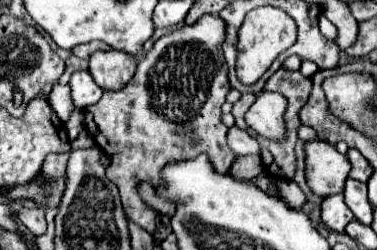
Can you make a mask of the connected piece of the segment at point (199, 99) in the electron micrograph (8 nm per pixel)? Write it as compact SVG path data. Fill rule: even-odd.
M203 16L203 18L199 18L193 26L183 26L183 28L179 28L179 30L175 30L175 32L171 32L171 34L159 38L159 40L155 42L155 46L139 60L137 72L135 72L135 76L131 78L131 82L129 82L125 88L121 88L119 92L105 92L105 94L101 96L101 100L99 100L95 106L89 106L87 110L83 110L87 132L93 136L95 144L111 158L111 164L109 164L109 168L107 168L107 178L119 188L119 196L121 196L123 210L125 210L127 218L133 220L133 222L137 222L139 226L143 226L143 228L145 228L147 232L151 232L151 234L155 232L155 216L157 216L157 212L155 212L153 208L149 208L149 206L143 202L143 198L139 196L137 186L139 186L141 182L149 182L153 188L157 188L157 186L163 184L163 180L161 180L161 170L163 170L165 164L169 164L169 162L179 162L179 160L189 160L189 158L195 158L195 156L199 156L199 154L207 154L207 156L209 156L209 160L211 160L215 172L227 174L227 172L231 170L235 158L237 158L237 154L227 146L227 130L229 130L229 128L221 122L221 104L225 102L225 96L227 96L227 92L229 92L227 64L223 62L223 52L221 52L223 38L225 38L225 26L223 26L223 20L221 20L219 16ZM191 140L197 140L197 146L191 146Z

